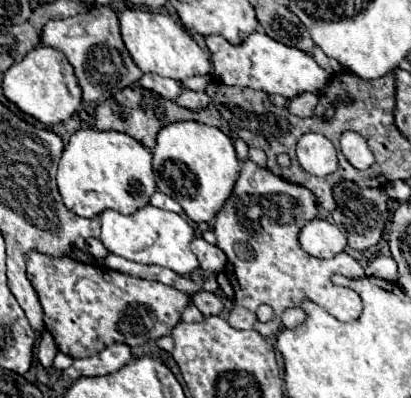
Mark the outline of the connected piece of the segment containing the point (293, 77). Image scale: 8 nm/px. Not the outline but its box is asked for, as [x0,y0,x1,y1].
[207,33,329,99]

